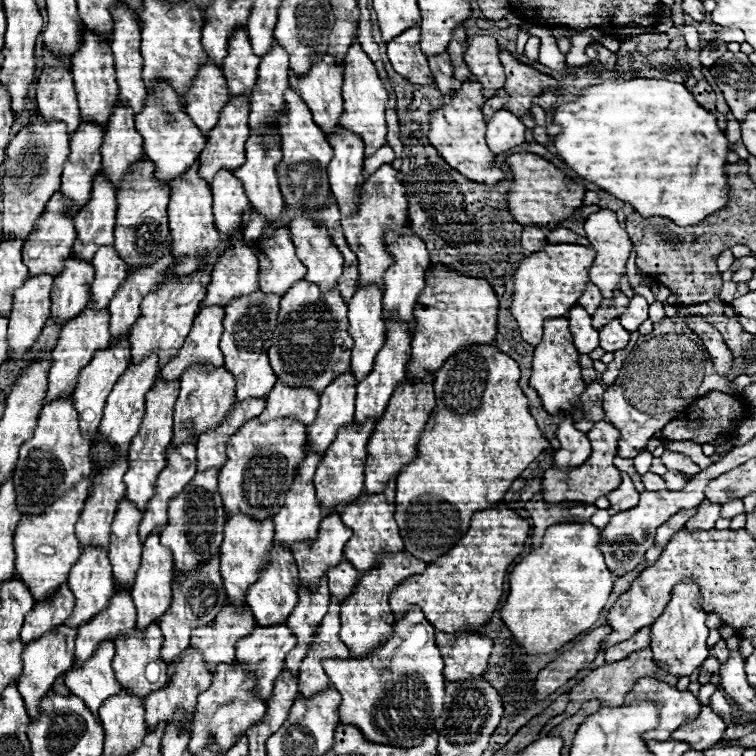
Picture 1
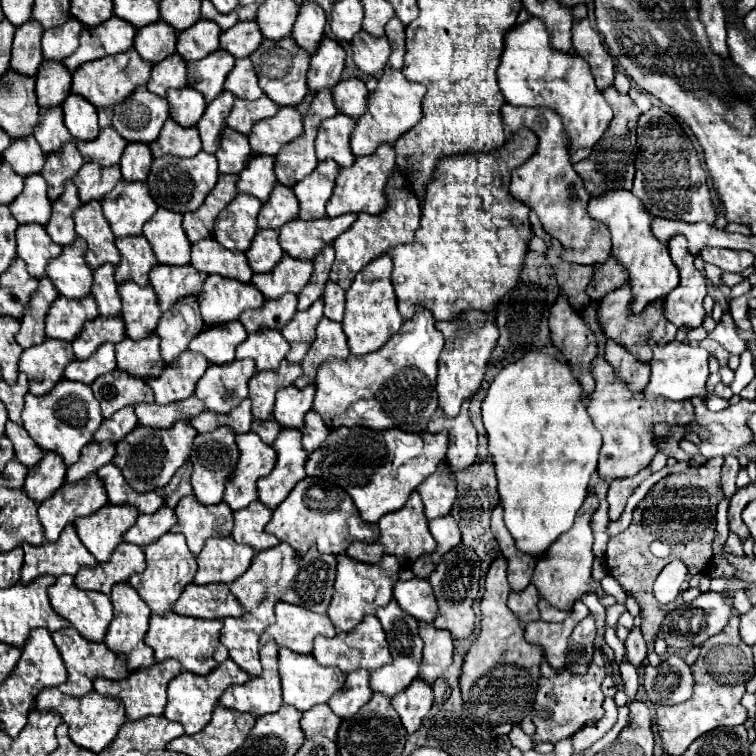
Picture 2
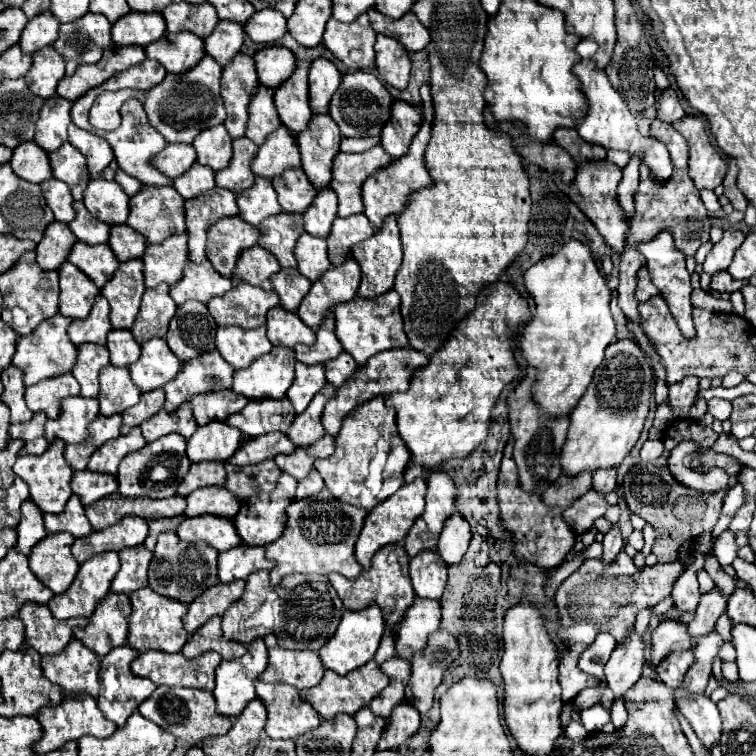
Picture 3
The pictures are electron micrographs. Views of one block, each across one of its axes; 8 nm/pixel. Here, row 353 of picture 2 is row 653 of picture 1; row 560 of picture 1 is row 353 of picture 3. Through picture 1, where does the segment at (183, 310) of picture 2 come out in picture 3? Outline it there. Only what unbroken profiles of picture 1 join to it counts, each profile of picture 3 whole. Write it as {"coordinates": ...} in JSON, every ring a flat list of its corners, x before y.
{"coordinates":[[212,350,200,358,188,360,182,364,174,380,164,384,168,412,174,412,180,404,188,402,194,394,224,390,232,386,232,366,220,356,218,350]]}

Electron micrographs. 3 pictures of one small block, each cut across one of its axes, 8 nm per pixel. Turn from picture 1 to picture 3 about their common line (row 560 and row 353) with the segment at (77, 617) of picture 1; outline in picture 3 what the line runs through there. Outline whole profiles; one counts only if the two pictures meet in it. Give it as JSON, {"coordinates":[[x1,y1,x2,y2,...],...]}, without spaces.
{"coordinates":[[80,344,78,346,78,356,72,366,72,374,76,376,80,384,80,396,84,398,96,398,98,396,98,374,100,368,110,364,110,354,106,346,98,344]]}

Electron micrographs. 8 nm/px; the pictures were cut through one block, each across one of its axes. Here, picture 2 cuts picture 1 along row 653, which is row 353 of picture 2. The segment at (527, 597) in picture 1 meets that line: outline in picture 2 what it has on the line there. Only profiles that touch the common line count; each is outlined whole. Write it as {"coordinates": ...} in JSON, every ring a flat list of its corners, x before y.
{"coordinates":[[532,350,524,358,504,366,492,380,482,402,482,422,488,432,488,450,496,464,504,522,516,546,532,556,542,556,560,534,572,528,574,516,588,494,588,482,598,464,602,436,594,428,586,406,588,398,574,378,572,368,542,350]]}

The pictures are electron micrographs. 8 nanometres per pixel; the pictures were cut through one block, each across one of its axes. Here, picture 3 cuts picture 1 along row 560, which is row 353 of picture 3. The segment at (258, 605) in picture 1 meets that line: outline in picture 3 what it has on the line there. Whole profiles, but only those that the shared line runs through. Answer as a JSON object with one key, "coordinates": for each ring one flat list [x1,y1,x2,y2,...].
{"coordinates":[[274,346,272,352,256,358,248,368,234,372,232,390,250,400,280,400,294,380,294,364,294,348]]}

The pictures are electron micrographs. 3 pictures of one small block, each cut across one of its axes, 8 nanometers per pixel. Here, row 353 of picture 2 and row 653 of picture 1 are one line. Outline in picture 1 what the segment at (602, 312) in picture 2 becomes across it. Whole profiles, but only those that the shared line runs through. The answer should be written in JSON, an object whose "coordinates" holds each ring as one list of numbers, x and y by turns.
{"coordinates":[[644,648,644,650,632,652,630,656,626,656,626,658,620,660,620,662,604,664,604,666,592,670,592,672,590,672,590,674,588,674,580,684,576,684,576,686,570,690,570,702,568,702,568,708,566,708,562,714,558,714,556,718,552,718,552,720,542,728,540,738,546,736,546,734,548,734,556,724,560,724,562,720,566,720,568,716,576,714,576,712,580,710,580,706,582,706,586,700,598,698,598,700,602,702,602,706,604,706,604,704,608,704,608,706,622,704,624,698,626,698,626,694,628,694,628,692,634,688,634,684,636,684,640,678,644,678,644,676,654,676,654,678,664,680,664,682,666,682,666,678,670,676,670,672,664,672,664,670,662,670,654,660,652,660,652,652,650,652,650,648]]}

